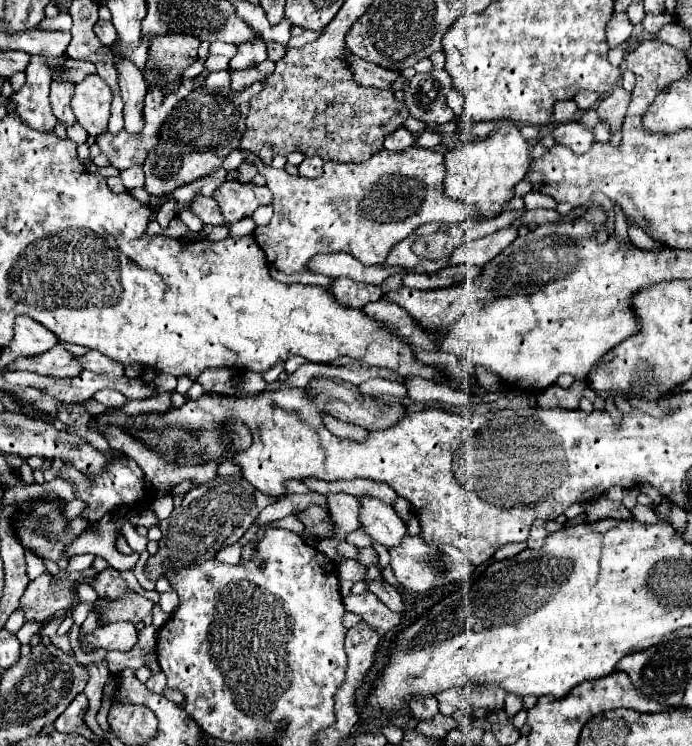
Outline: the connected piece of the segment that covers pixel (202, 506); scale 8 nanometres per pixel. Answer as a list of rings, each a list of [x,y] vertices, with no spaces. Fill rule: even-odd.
[[[217,476],[209,484],[201,484],[189,490],[183,498],[183,504],[161,522],[163,538],[159,542],[159,552],[155,556],[149,556],[147,560],[147,578],[157,580],[163,576],[163,570],[183,568],[193,560],[215,556],[221,548],[235,544],[255,522],[259,512],[273,502],[277,502],[275,496],[259,492],[239,476]]]

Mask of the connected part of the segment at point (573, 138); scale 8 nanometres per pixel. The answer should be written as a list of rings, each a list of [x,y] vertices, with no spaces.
[[[567,122],[559,124],[555,130],[555,142],[571,148],[575,154],[583,154],[593,144],[593,132],[589,132],[581,122]]]

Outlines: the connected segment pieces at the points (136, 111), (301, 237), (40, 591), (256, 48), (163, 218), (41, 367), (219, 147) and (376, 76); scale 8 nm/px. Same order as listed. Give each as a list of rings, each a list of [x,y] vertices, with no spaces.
[[[125,52],[125,58],[115,60],[115,66],[119,70],[119,86],[125,102],[125,130],[129,134],[137,134],[143,128],[143,100],[147,94],[147,82],[143,78],[143,72],[135,68],[135,64],[129,60],[131,52]]]
[[[411,146],[405,152],[389,152],[381,150],[365,164],[325,164],[323,176],[315,180],[305,180],[301,176],[291,176],[285,170],[277,170],[261,162],[259,156],[247,154],[257,174],[265,176],[267,188],[273,192],[273,218],[267,226],[255,230],[255,240],[265,252],[265,258],[271,266],[285,274],[307,272],[305,264],[315,254],[331,254],[331,252],[347,252],[357,256],[363,264],[383,264],[389,256],[389,250],[411,236],[421,224],[441,222],[453,224],[469,218],[469,210],[459,200],[445,200],[441,178],[443,178],[443,154]]]
[[[41,574],[29,582],[19,608],[25,612],[27,622],[45,622],[59,610],[69,610],[73,602],[71,588],[79,582],[55,582],[51,574]]]
[[[263,41],[242,43],[237,48],[237,54],[231,60],[229,72],[245,70],[253,64],[259,64],[267,59],[267,48]]]
[[[169,198],[159,210],[157,210],[157,214],[155,214],[155,220],[159,222],[159,226],[161,228],[167,228],[167,224],[169,224],[169,220],[175,216],[175,202]]]
[[[53,346],[49,352],[37,356],[29,356],[29,358],[21,356],[19,360],[7,364],[5,370],[27,370],[51,378],[71,378],[77,376],[83,368],[77,364],[73,354],[63,350],[61,346]]]
[[[255,82],[251,88],[233,94],[227,90],[197,88],[185,96],[171,110],[169,118],[163,122],[159,134],[159,144],[151,150],[143,162],[145,172],[145,190],[151,196],[171,194],[175,188],[185,186],[193,180],[209,176],[221,162],[239,148],[241,132],[245,130],[245,118],[249,112],[249,98],[261,90],[261,82]]]
[[[355,56],[349,58],[349,64],[353,64],[355,80],[357,80],[361,86],[391,88],[393,82],[401,76],[397,70],[387,70],[387,68],[381,68],[381,66],[377,66],[377,64],[371,64],[371,62],[361,60],[361,58],[355,58]]]

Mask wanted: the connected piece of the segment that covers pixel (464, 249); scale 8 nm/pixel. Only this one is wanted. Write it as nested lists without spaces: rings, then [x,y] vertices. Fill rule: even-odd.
[[[509,226],[503,230],[497,230],[489,236],[483,236],[479,240],[465,242],[455,248],[455,252],[449,258],[449,266],[457,264],[469,264],[469,266],[485,266],[489,264],[503,248],[507,248],[517,238],[517,228]]]

